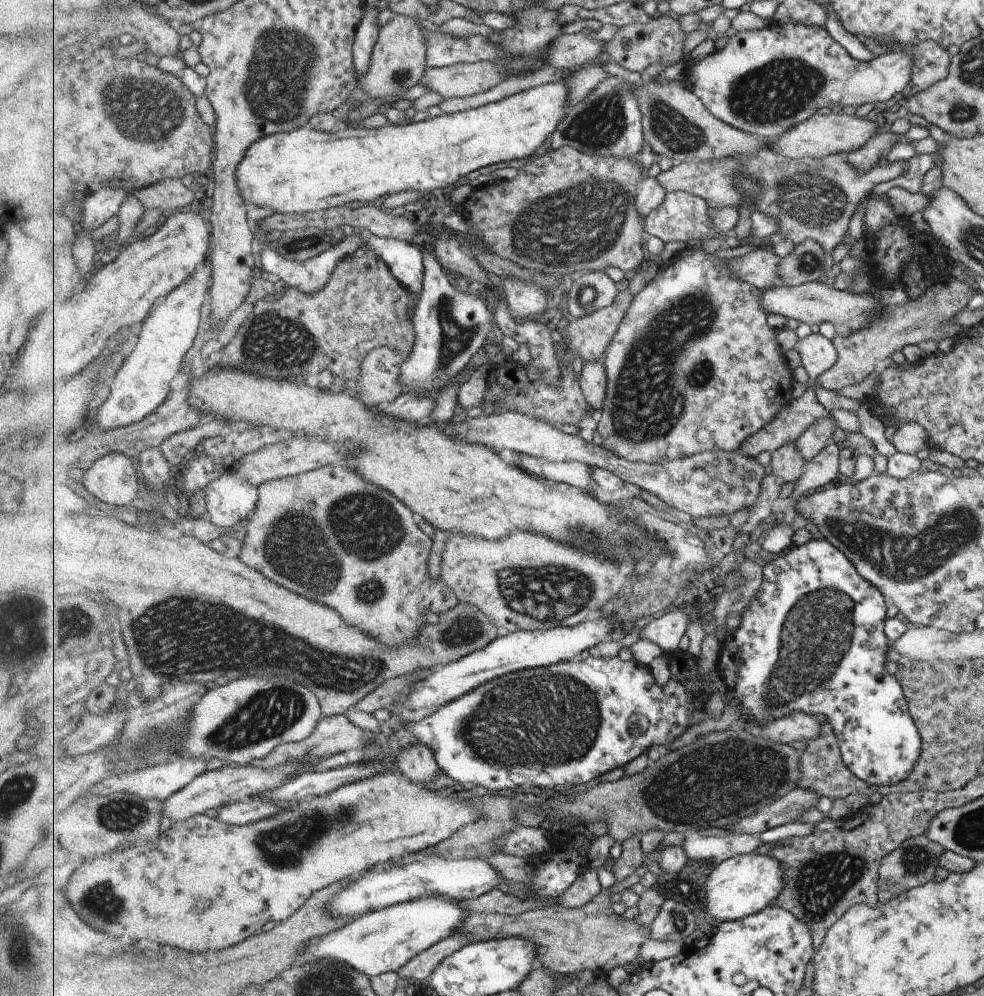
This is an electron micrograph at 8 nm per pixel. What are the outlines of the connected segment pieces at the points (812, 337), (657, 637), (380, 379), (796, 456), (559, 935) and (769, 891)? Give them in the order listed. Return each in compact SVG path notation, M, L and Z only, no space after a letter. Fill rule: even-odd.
M811 333L796 343L795 349L802 356L802 366L809 374L805 384L793 382L793 400L800 398L806 388L815 384L816 378L831 368L836 361L836 348L831 340L823 337L820 333Z
M677 607L644 625L639 634L641 639L649 639L658 644L666 653L675 657L679 654L679 644L687 632L691 614L685 608Z
M379 347L367 355L356 383L357 394L370 407L388 405L404 394L400 377L403 363L409 354L411 352L403 354L393 347Z
M798 440L791 441L774 452L772 456L772 472L783 477L786 482L799 479L805 472L806 458L798 447Z
M613 888L602 889L602 891L585 906L572 909L562 905L551 905L539 907L532 912L525 912L517 916L506 916L499 914L475 913L471 916L469 922L465 921L462 928L456 933L469 933L472 939L477 941L488 941L491 939L509 938L509 937L527 937L535 941L540 946L538 960L543 968L551 968L558 974L568 975L577 971L591 969L598 972L613 970L617 966L631 964L639 958L641 946L652 938L651 924L642 925L635 919L623 918L621 915L613 912Z
M769 854L737 855L720 862L704 884L706 913L721 921L734 921L765 911L788 886L784 864Z

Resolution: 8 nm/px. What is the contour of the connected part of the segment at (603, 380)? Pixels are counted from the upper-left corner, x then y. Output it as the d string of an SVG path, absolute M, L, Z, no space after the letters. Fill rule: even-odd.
M595 359L583 364L580 372L583 392L587 400L594 406L594 410L600 410L607 392L608 372L602 359Z

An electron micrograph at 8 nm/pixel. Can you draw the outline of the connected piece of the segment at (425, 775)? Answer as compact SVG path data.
M423 743L402 748L395 761L408 780L415 785L426 786L439 773L443 773L433 750Z

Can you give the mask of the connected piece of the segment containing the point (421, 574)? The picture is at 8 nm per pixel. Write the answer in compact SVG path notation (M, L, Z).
M331 464L312 470L311 472L280 478L258 487L260 497L253 513L248 517L247 535L241 543L239 557L259 572L270 577L278 585L288 588L291 592L306 596L312 601L327 605L336 610L343 620L347 621L349 627L355 627L362 631L367 637L382 642L389 649L398 649L403 644L411 643L421 636L421 630L429 624L422 622L425 614L436 614L437 616L451 611L461 602L458 594L443 580L432 577L430 573L430 558L432 556L432 539L419 528L418 516L408 506L403 504L397 496L365 482L363 477L357 476L354 468L347 468L345 464Z

